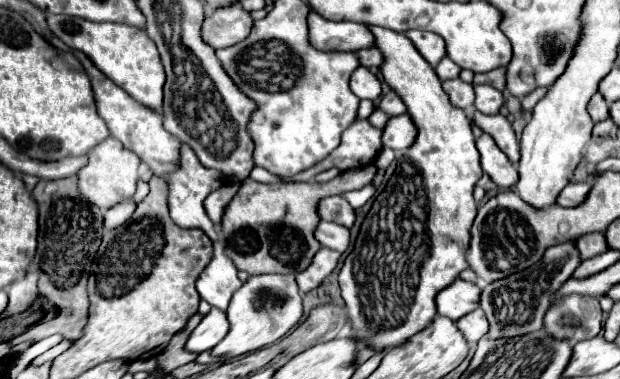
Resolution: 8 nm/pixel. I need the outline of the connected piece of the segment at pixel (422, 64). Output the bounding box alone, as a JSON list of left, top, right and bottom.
[340,26,482,350]

